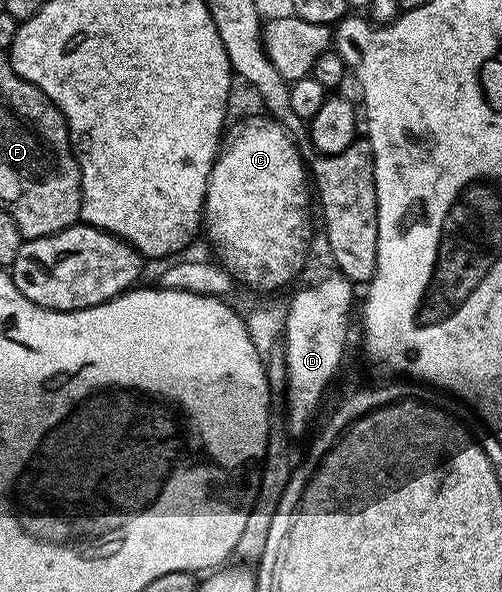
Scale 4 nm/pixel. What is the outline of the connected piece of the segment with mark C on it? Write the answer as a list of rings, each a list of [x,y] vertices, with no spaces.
[[[258,115],[243,118],[241,121],[234,121],[224,130],[221,144],[217,150],[217,159],[213,163],[213,170],[207,183],[205,192],[205,211],[203,214],[204,232],[209,232],[209,241],[217,248],[216,260],[229,270],[234,282],[238,286],[249,291],[255,291],[261,295],[272,294],[274,291],[284,290],[301,273],[301,268],[305,265],[305,260],[311,257],[309,231],[309,197],[311,201],[311,177],[307,172],[307,161],[304,161],[302,150],[289,138],[288,131],[285,130],[278,121],[274,121],[268,115]]]

